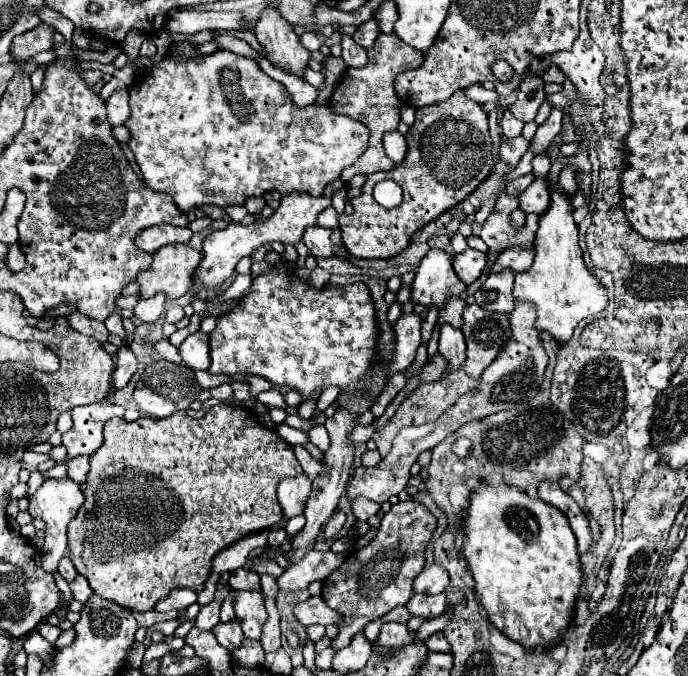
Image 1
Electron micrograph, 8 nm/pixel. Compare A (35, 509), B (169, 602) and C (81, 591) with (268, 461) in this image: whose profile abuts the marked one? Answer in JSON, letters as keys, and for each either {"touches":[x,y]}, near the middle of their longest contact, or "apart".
{"A":{"touches":[73,518]},"B":{"touches":[173,589]},"C":{"touches":[87,581]}}

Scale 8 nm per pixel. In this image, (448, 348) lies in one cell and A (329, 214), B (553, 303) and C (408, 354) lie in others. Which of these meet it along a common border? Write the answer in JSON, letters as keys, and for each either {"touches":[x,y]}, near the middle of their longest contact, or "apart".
{"A":"apart","B":"apart","C":"apart"}

